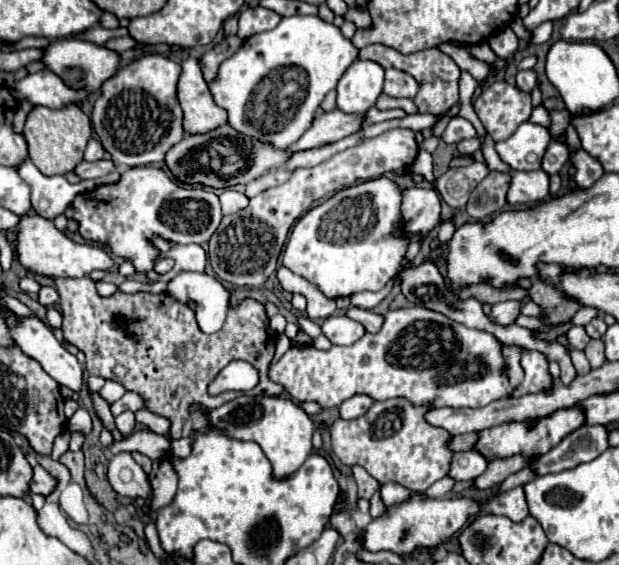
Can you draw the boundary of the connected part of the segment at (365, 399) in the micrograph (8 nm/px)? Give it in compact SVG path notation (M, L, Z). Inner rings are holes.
M353 395L353 397L349 397L349 399L339 407L341 417L343 417L343 419L361 417L361 415L367 413L367 409L371 407L371 403L373 403L373 399L371 399L369 395Z

